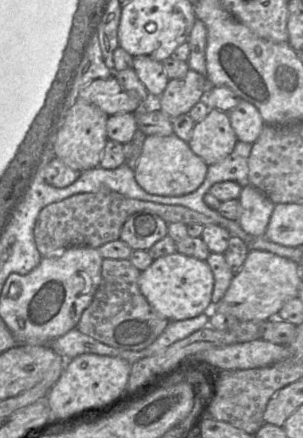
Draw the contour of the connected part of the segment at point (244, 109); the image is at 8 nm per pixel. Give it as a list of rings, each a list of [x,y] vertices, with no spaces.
[[[244,100],[228,115],[238,141],[253,144],[266,125],[259,110],[250,102]]]

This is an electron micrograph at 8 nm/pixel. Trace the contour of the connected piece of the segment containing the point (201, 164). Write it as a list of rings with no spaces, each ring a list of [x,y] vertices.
[[[175,134],[170,136],[148,135],[143,137],[142,152],[134,170],[137,183],[149,194],[181,196],[194,192],[203,183],[208,165]]]

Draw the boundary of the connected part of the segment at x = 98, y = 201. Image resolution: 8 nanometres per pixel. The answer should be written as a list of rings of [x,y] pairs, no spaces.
[[[100,188],[97,192],[78,193],[45,206],[39,212],[34,225],[35,244],[42,258],[57,257],[72,247],[99,248],[105,243],[119,239],[126,220],[140,211],[153,212],[166,223],[214,224],[214,220],[210,217],[184,206],[142,201],[129,198],[111,188]]]

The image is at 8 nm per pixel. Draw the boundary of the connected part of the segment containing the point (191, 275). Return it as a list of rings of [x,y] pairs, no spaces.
[[[179,252],[154,259],[139,277],[142,294],[155,311],[169,321],[185,320],[202,314],[212,302],[213,287],[213,273],[206,261]]]

